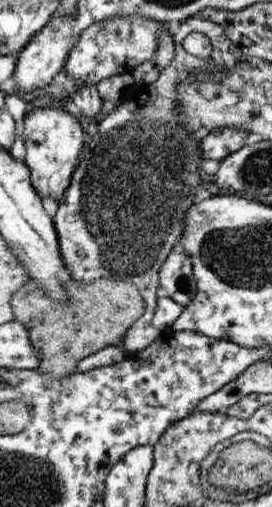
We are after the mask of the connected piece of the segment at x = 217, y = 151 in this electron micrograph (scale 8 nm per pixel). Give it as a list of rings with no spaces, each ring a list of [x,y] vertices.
[[[231,126],[213,129],[201,139],[202,156],[220,162],[228,154],[243,148],[247,135],[246,131],[236,130]]]

